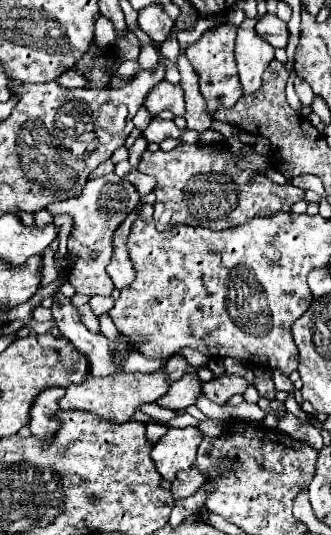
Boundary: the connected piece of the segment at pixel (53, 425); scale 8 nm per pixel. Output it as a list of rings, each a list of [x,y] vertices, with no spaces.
[[[52,388],[52,390],[44,390],[32,410],[30,410],[30,432],[32,436],[44,440],[44,444],[48,444],[52,440],[52,434],[56,434],[56,430],[60,428],[60,422],[56,422],[56,412],[60,410],[58,400],[64,396],[64,388]]]

